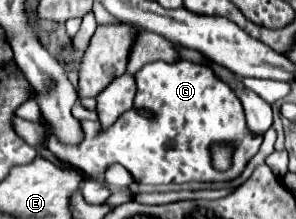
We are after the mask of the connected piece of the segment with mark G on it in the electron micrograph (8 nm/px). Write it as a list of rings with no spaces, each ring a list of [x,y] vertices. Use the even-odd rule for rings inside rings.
[[[188,60],[174,64],[152,62],[142,66],[134,78],[134,106],[152,110],[154,120],[146,120],[138,116],[138,112],[128,110],[107,129],[102,129],[99,121],[81,121],[84,142],[78,146],[60,144],[48,130],[50,150],[92,178],[102,178],[110,164],[122,164],[138,184],[226,182],[244,172],[248,160],[258,152],[262,138],[248,134],[238,96],[228,84],[216,78],[210,66]],[[223,141],[231,141],[234,146],[230,172],[216,172],[210,164],[208,146]]]

